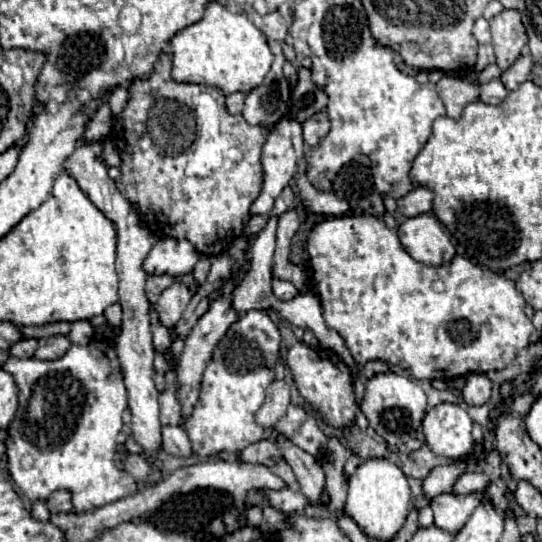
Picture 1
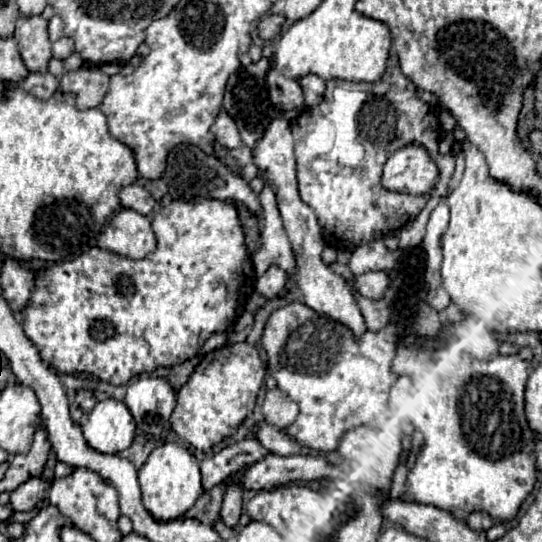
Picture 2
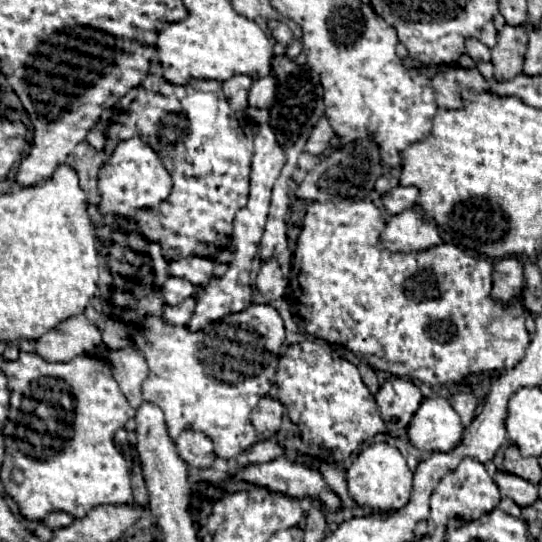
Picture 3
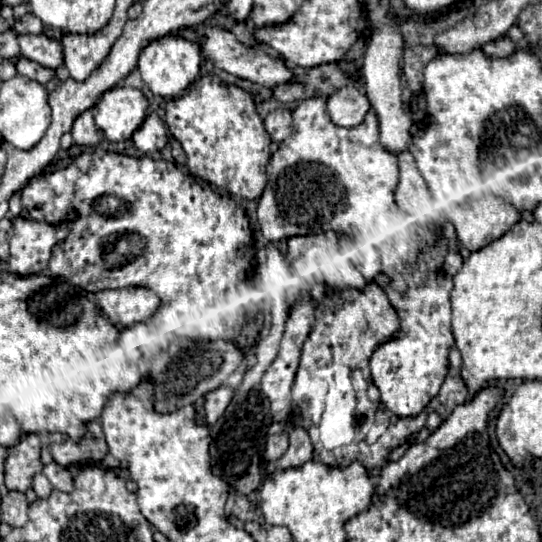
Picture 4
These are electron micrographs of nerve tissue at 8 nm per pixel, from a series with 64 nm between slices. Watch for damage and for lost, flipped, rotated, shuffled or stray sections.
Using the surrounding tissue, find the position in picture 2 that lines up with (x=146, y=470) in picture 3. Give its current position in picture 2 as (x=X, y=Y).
(x=390, y=472)

